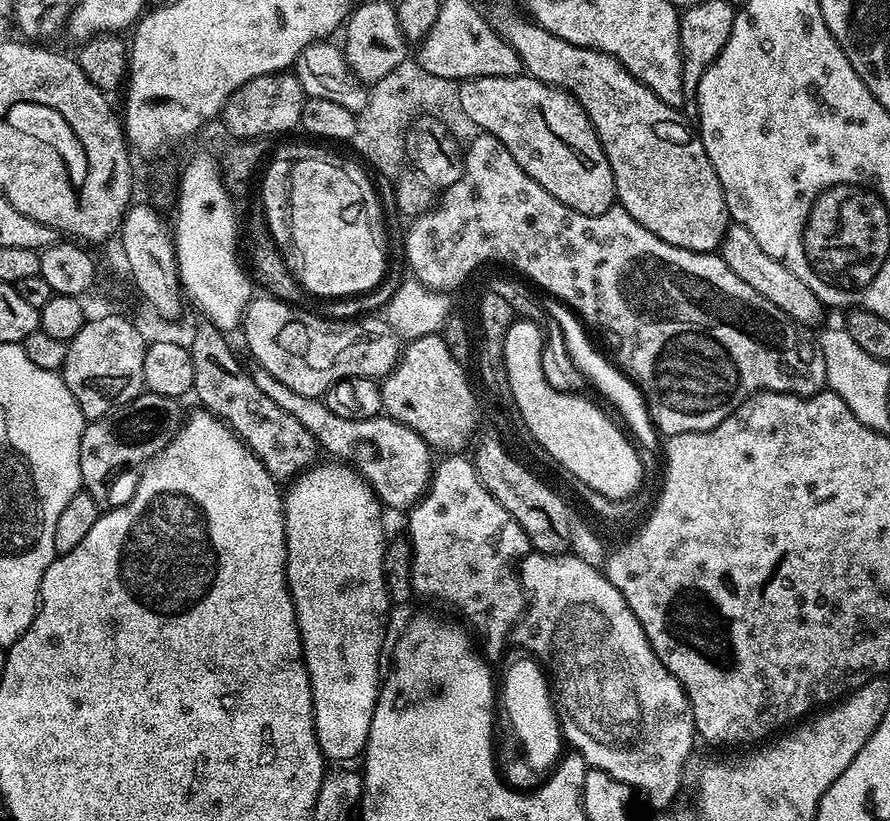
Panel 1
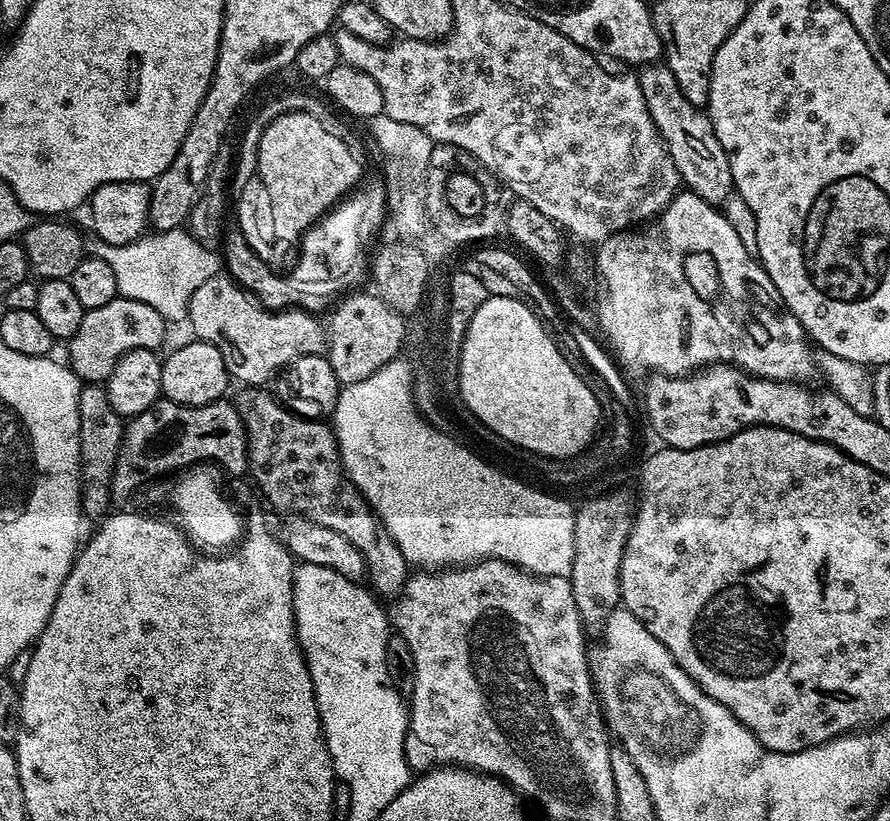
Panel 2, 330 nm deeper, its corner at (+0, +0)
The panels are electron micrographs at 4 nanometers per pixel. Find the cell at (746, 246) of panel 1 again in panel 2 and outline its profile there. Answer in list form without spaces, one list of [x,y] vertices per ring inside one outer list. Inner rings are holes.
[[[657,62],[641,67],[638,79],[658,135],[663,140],[674,166],[678,166],[683,187],[698,194],[702,202],[724,206],[734,195],[730,162],[726,158],[726,150],[722,150],[722,142],[718,142],[718,134],[714,134],[712,119],[707,111],[696,108],[690,98],[682,94],[667,63]]]

